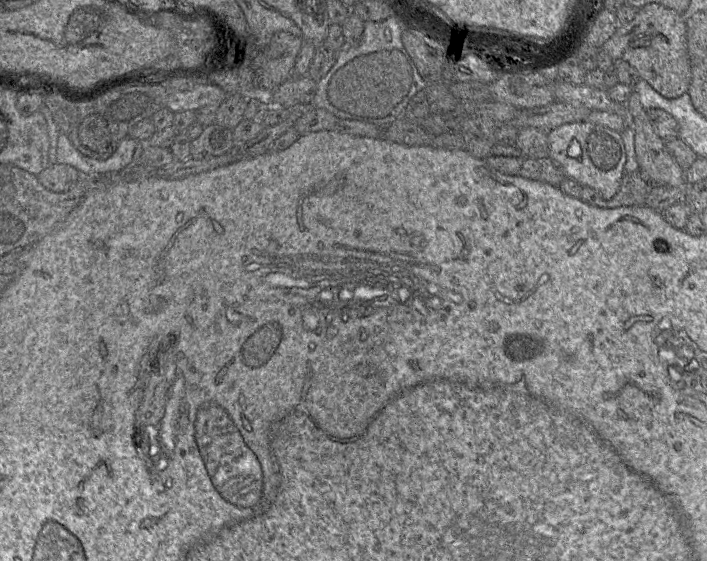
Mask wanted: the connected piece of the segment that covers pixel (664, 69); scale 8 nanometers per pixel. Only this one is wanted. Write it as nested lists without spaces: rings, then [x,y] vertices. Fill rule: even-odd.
[[[648,3],[638,9],[631,22],[624,26],[619,26],[615,33],[599,49],[604,50],[613,60],[622,59],[627,61],[636,69],[639,77],[663,97],[668,99],[677,98],[687,92],[691,82],[686,22],[682,14],[658,3]]]

